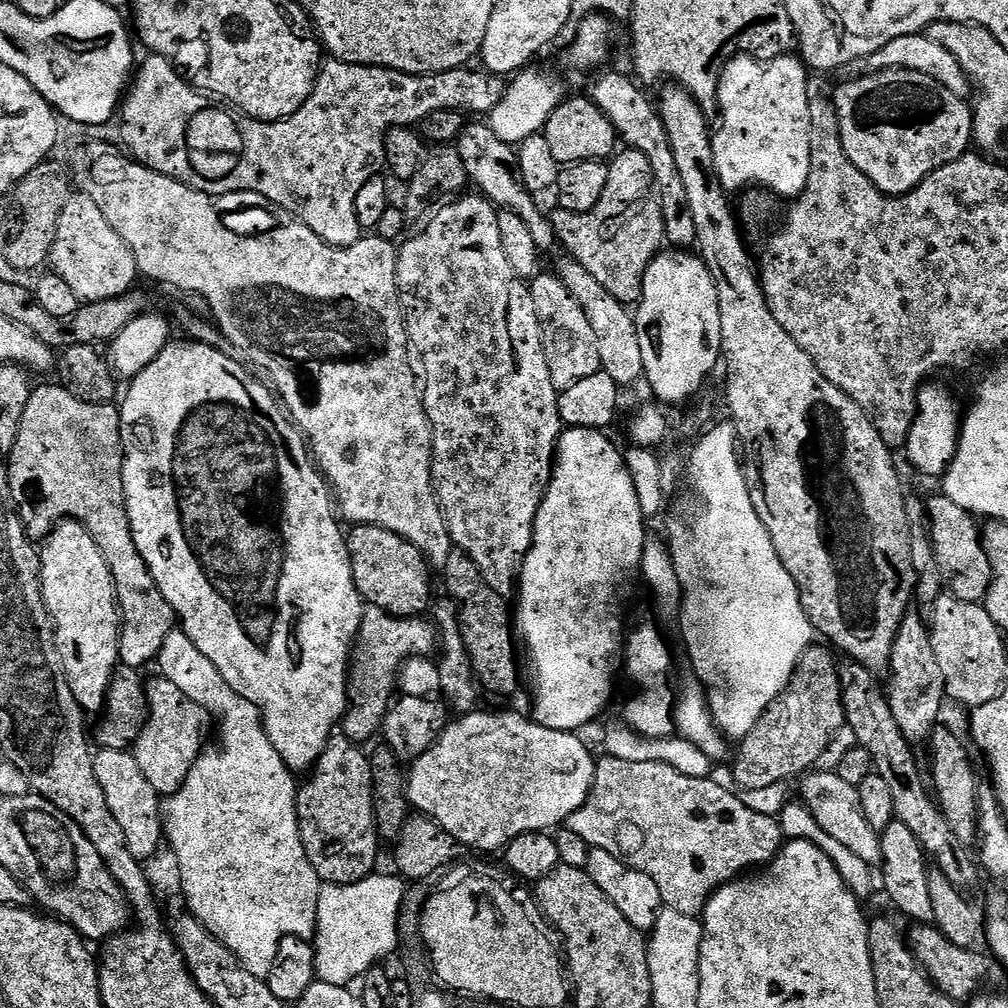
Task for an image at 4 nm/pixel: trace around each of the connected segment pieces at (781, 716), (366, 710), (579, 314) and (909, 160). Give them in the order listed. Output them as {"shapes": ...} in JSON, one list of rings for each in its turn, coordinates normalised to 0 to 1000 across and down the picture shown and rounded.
{"shapes":[[[[807,641],[801,643],[784,673],[778,682],[778,687],[763,702],[758,710],[750,717],[748,724],[733,735],[734,747],[726,758],[726,770],[730,773],[731,783],[739,782],[742,786],[758,786],[769,780],[773,774],[786,774],[797,771],[803,764],[809,763],[810,758],[817,750],[817,745],[825,738],[825,733],[832,728],[837,716],[837,686],[833,680],[834,660],[829,659],[826,644],[821,641]]],[[[362,602],[361,612],[349,641],[345,660],[345,704],[339,715],[339,726],[350,736],[362,736],[378,725],[385,699],[395,683],[395,668],[402,655],[411,651],[428,652],[435,643],[435,627],[421,613],[389,611],[377,603]]],[[[537,272],[527,279],[530,308],[538,327],[538,343],[542,351],[542,363],[546,363],[546,379],[550,379],[553,390],[565,387],[577,375],[596,369],[593,355],[593,335],[581,316],[581,308],[569,300],[569,292],[562,288],[555,273]]],[[[894,67],[853,73],[850,79],[839,80],[827,91],[827,98],[839,157],[880,194],[897,194],[907,189],[927,169],[946,161],[965,146],[964,107],[956,104],[953,96],[927,81],[927,77],[919,77],[919,73]]]]}

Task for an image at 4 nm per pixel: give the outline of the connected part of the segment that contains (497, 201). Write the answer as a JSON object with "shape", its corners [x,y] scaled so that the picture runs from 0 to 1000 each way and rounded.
{"shape":[[[464,121],[461,122],[460,132],[450,145],[458,157],[458,165],[462,165],[465,184],[492,203],[493,207],[509,210],[511,214],[518,216],[518,220],[522,220],[522,225],[526,228],[526,233],[530,235],[530,244],[534,244],[538,252],[544,252],[548,245],[551,247],[554,239],[548,219],[534,210],[529,192],[517,182],[510,166],[513,162],[513,152],[509,144],[498,141],[482,121]]]}

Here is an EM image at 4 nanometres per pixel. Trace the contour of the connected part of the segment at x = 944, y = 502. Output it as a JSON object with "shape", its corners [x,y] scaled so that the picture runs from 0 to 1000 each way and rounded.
{"shape":[[[930,490],[920,493],[919,519],[927,542],[927,554],[931,554],[931,562],[935,565],[937,583],[954,597],[973,598],[976,590],[980,588],[984,566],[978,554],[974,524],[969,513],[944,498],[942,494]]]}

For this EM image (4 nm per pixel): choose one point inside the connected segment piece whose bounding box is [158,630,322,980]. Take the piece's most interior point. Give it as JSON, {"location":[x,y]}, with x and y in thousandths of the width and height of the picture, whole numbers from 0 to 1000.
{"location":[231,818]}

